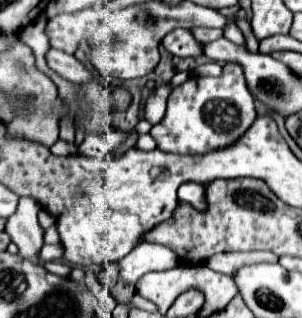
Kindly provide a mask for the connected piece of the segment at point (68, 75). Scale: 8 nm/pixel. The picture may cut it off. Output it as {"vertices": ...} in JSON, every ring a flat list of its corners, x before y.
{"vertices":[[49,49,47,55,47,65,63,79,71,81,71,83,87,83,91,79,91,73,73,57,73,55,67,55,65,51,59,51,59,49]]}

